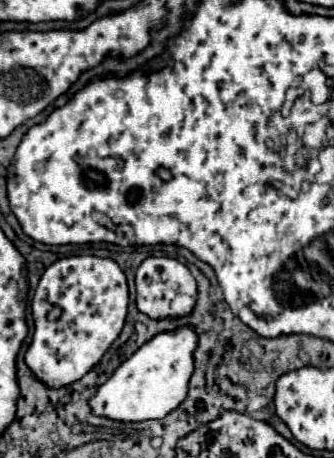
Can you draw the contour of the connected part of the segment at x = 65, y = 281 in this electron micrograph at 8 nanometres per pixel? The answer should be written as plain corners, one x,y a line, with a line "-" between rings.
72,256
56,260
42,274
36,294
32,298
32,316
34,316
34,334
32,342
24,354
24,362
38,382
44,382
52,390
78,382
100,362
104,352
118,338
124,320
128,314
128,284
120,266
110,258
98,256

